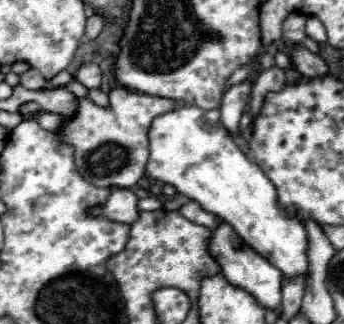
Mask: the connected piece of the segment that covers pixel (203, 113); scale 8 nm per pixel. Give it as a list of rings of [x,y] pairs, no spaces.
[[[183,105],[153,119],[149,129],[151,157],[147,179],[173,185],[179,193],[197,201],[205,211],[227,221],[235,233],[263,259],[275,265],[283,277],[295,279],[309,275],[309,237],[305,227],[277,207],[277,193],[259,165],[251,163],[235,145],[229,131],[219,121],[219,109]]]

